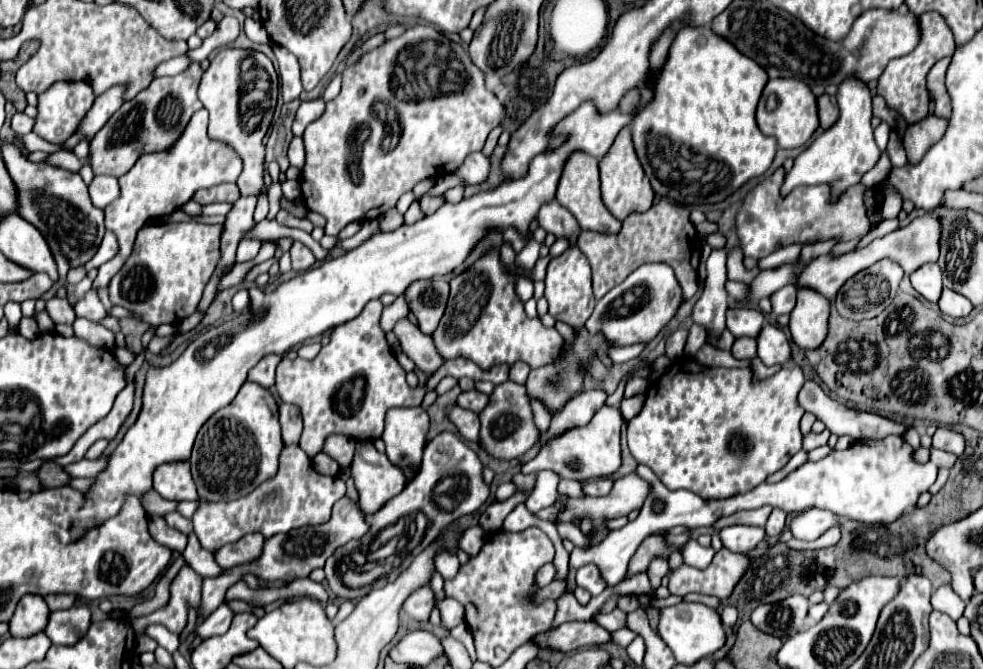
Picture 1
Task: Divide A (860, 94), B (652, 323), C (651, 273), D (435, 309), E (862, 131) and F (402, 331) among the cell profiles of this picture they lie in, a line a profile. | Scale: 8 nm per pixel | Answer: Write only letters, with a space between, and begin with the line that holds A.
A E
B C
D
F

